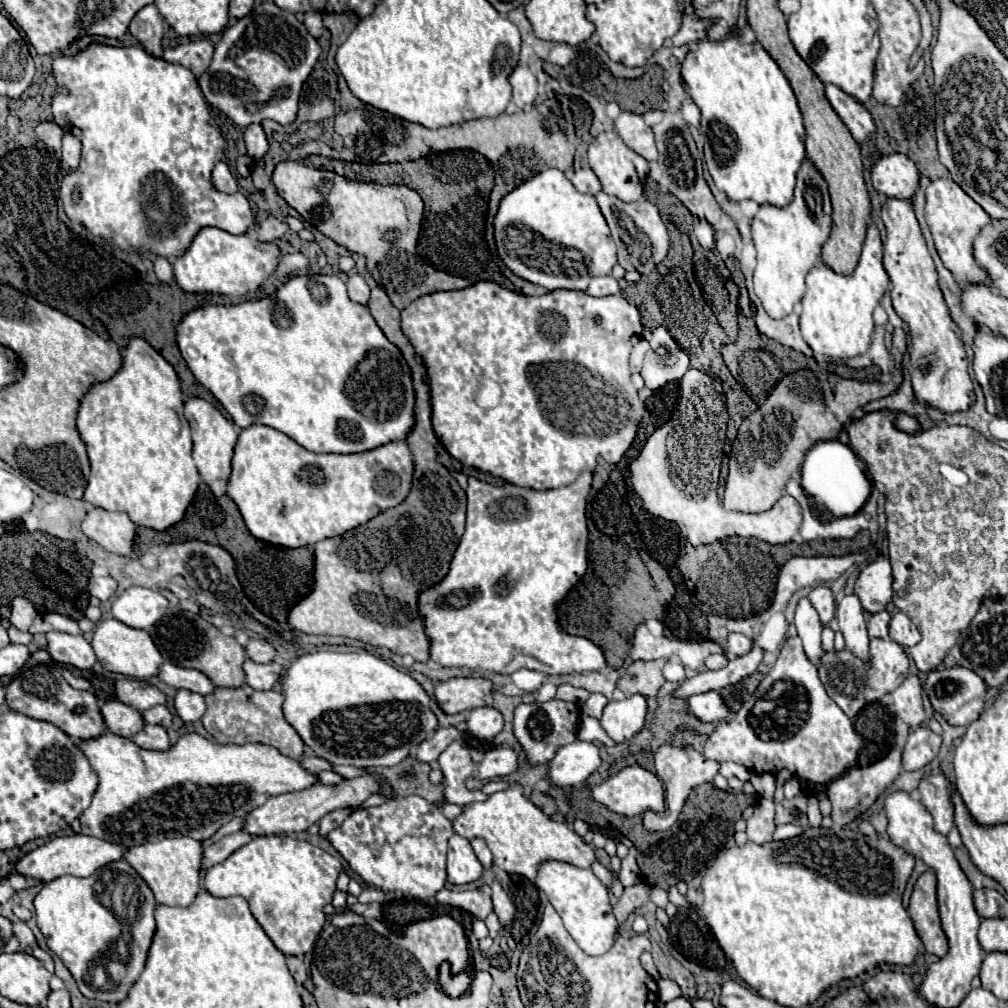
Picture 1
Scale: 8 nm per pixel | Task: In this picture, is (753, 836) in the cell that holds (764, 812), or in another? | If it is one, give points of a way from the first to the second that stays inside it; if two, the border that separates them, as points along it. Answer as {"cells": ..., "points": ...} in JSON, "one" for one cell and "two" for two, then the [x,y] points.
{"cells":"one","points":[[754,824]]}

